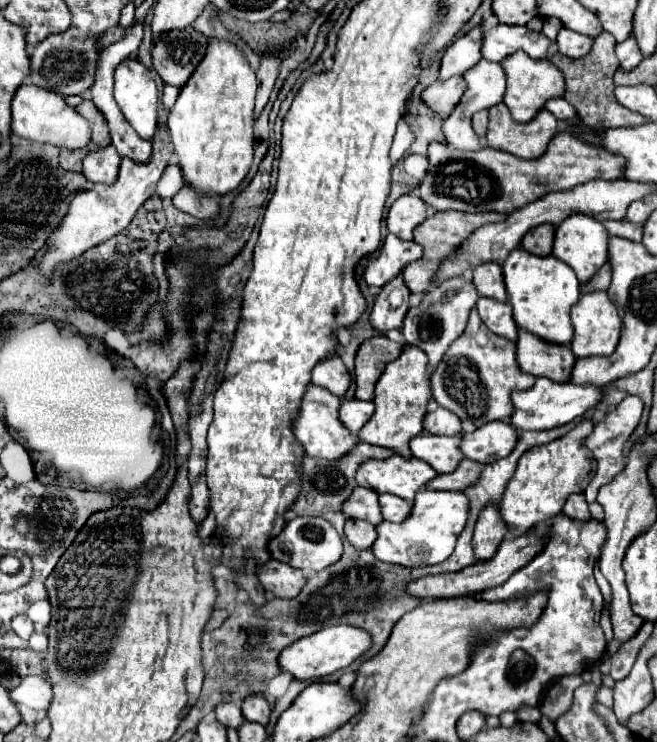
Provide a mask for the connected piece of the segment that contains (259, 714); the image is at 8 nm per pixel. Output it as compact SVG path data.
M249 694L241 704L241 712L243 712L245 720L259 722L259 724L265 726L269 722L271 706L269 706L269 702L265 700L263 694Z

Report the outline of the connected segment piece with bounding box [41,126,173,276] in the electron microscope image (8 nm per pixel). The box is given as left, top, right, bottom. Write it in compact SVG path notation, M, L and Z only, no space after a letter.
M159 126L155 136L153 136L153 152L147 162L135 162L131 158L123 158L119 166L119 176L113 184L93 184L93 188L79 192L71 206L69 212L65 214L59 232L55 234L55 240L47 244L47 252L43 256L41 272L43 276L49 276L51 270L59 262L67 262L83 252L87 252L91 246L97 246L99 242L105 242L107 238L115 236L119 230L127 228L131 218L137 214L141 204L155 194L155 186L169 164L169 158L173 156L173 146L169 142L169 132L167 128Z

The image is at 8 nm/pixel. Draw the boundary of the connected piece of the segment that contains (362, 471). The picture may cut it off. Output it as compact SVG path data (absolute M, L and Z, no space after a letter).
M393 454L385 460L365 460L355 472L355 480L363 488L375 492L397 494L403 500L413 502L415 492L423 488L437 472L423 460L403 458Z

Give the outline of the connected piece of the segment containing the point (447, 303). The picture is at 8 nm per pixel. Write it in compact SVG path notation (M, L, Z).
M453 278L453 280L443 282L443 286L429 290L419 306L409 308L405 322L403 322L405 342L411 346L419 346L429 356L431 370L435 370L439 366L439 362L443 360L451 342L455 342L455 338L463 334L469 312L477 304L477 298L479 298L479 294L477 294L473 282L467 282L463 278Z

